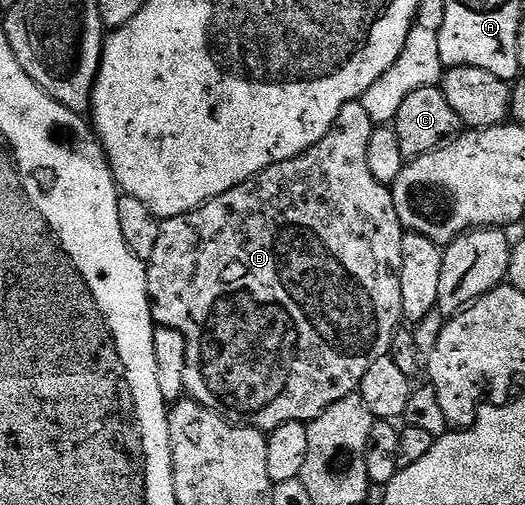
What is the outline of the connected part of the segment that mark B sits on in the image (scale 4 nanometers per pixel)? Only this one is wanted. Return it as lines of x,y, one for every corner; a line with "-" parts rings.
362,100
345,103
331,130
301,155
262,169
245,183
217,195
185,215
159,221
157,243
153,247
153,255
145,265
151,320
156,326
172,329
183,336
183,388
186,396
209,407
232,425
250,425
252,429
270,431
285,423
315,421
333,403
356,392
361,379
365,379
365,371
369,371
374,361
388,356
391,352
391,336
400,328
403,315
397,266
401,259
401,239
405,230
397,219
390,188
373,179
369,171
367,152
372,128
373,122
369,115
365,115

